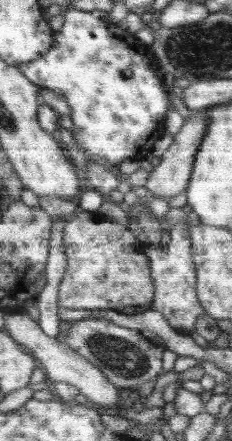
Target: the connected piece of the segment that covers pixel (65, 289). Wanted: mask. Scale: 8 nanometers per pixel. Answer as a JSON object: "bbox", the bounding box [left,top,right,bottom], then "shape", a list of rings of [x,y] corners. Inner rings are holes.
{"bbox":[58,211,157,315],"shape":[[[92,211],[73,213],[66,222],[62,242],[67,269],[58,288],[58,306],[104,309],[126,315],[138,315],[151,308],[153,300],[157,300],[151,255],[145,252],[147,243],[137,239],[133,228]]]}

